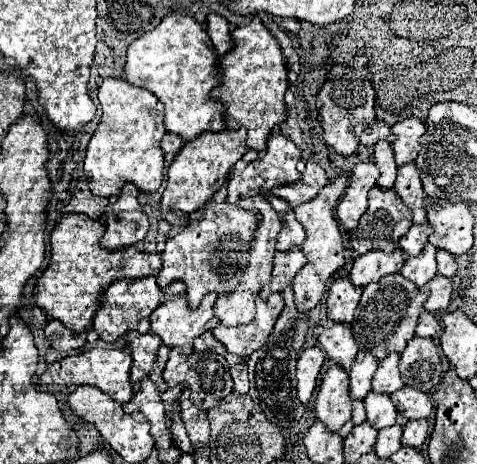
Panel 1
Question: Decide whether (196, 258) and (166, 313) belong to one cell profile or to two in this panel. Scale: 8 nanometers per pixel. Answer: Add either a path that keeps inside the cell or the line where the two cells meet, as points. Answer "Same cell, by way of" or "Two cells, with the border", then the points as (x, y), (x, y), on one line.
Two cells, with the border (186, 293), (188, 295), (188, 303), (194, 309), (196, 309), (197, 304), (200, 304), (204, 295), (211, 292), (216, 292), (219, 295)

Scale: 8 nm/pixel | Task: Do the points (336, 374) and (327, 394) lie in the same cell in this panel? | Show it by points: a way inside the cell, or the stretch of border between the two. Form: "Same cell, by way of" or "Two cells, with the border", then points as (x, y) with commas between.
Same cell, by way of (326, 393)

